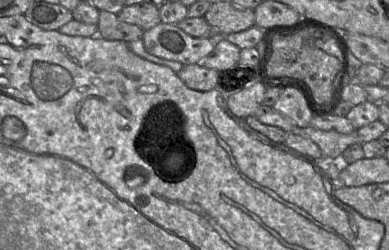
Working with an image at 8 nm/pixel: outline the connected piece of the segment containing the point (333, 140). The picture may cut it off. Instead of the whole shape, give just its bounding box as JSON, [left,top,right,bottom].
[297,126,363,159]

